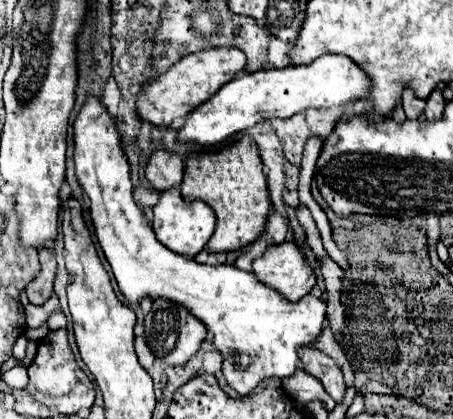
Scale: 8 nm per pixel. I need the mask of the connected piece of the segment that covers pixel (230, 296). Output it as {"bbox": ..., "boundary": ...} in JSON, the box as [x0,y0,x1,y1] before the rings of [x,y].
{"bbox":[73,94,325,394],"boundary":[[[89,94],[83,108],[79,110],[73,122],[73,138],[75,138],[75,154],[73,154],[75,176],[83,192],[89,198],[89,212],[91,212],[91,220],[95,226],[95,234],[97,234],[97,240],[103,248],[107,262],[113,268],[121,294],[129,302],[141,302],[143,298],[149,296],[151,300],[165,298],[165,300],[185,306],[213,334],[213,346],[223,356],[223,376],[227,384],[239,394],[253,392],[255,386],[265,378],[277,376],[283,380],[283,378],[293,376],[299,370],[297,350],[313,344],[313,340],[321,334],[323,320],[325,320],[325,302],[315,296],[305,296],[295,304],[285,302],[281,294],[273,292],[271,288],[265,288],[265,284],[261,284],[251,272],[243,272],[235,268],[233,264],[219,264],[219,266],[199,264],[159,244],[143,210],[135,202],[131,166],[129,166],[125,148],[123,148],[121,132],[117,124],[113,122],[107,106],[101,102],[97,94]]]}

